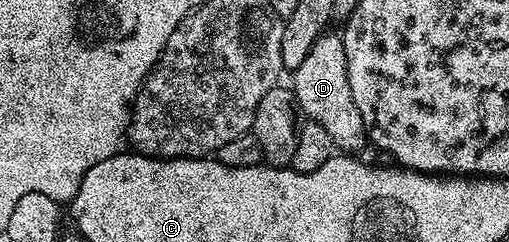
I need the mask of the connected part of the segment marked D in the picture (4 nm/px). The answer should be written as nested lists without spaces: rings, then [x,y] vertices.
[[[325,33],[318,37],[318,41],[314,41],[306,61],[302,61],[302,65],[298,65],[291,76],[290,87],[296,94],[299,110],[311,122],[322,125],[322,129],[330,133],[330,141],[334,141],[336,148],[344,153],[356,153],[366,143],[364,122],[362,113],[358,113],[358,105],[354,105],[354,97],[350,94],[344,40],[339,34],[332,34]]]

